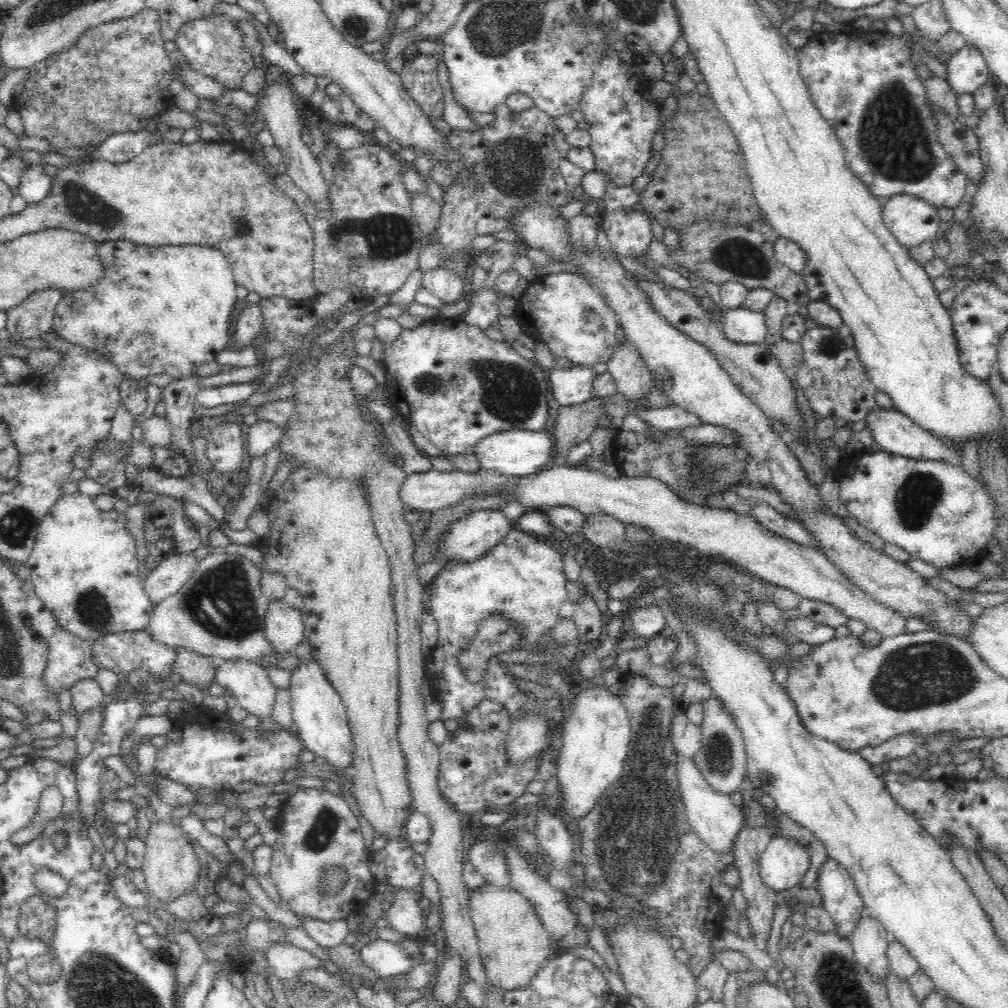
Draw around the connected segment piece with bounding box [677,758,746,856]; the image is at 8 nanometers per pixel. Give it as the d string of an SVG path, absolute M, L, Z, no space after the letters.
M679 758L677 761L680 791L687 813L690 829L696 837L715 854L734 854L734 840L745 826L745 819L728 795L718 793L710 787L692 759Z

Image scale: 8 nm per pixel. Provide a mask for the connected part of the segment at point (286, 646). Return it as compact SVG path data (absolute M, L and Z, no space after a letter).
M283 598L270 602L265 616L265 633L270 644L282 655L293 652L305 638L299 609L290 607Z

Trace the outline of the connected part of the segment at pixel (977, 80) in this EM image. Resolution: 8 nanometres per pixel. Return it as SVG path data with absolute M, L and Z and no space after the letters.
M964 44L947 62L947 81L958 95L973 94L980 85L993 81L983 54L971 44Z

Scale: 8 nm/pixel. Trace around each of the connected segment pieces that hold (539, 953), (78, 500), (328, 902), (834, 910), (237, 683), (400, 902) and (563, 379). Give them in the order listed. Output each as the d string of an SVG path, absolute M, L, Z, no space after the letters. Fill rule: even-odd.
M484 882L478 888L468 888L468 901L488 980L497 990L524 988L539 971L540 965L555 953L554 944L550 942L534 907L512 884L498 886Z
M76 491L61 494L54 506L40 520L38 532L27 560L30 580L36 596L44 607L52 611L58 628L82 639L97 641L101 636L115 632L138 631L148 628L155 603L143 589L139 574L141 543L126 528L126 518L114 509L102 511L94 504L94 498Z
M300 789L291 792L280 807L275 828L280 833L273 849L268 878L273 881L286 906L301 917L330 922L356 919L361 906L377 886L369 870L370 852L364 845L364 834L358 818L349 805L328 791ZM336 867L346 871L346 882L338 892L327 892L323 876Z
M827 857L816 872L816 886L821 904L836 921L839 934L850 938L866 912L850 873L836 860Z
M246 659L220 660L214 682L227 688L237 700L237 705L248 715L254 715L260 723L266 719L272 719L273 704L278 688L268 678L266 668Z
M396 887L394 902L385 912L387 928L399 932L402 936L409 936L411 939L424 930L426 919L423 916L423 910L418 906L418 900L422 897L422 893Z
M573 365L571 368L550 369L546 375L553 395L561 406L572 406L593 397L596 374L593 368Z

